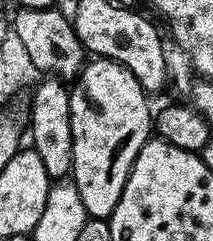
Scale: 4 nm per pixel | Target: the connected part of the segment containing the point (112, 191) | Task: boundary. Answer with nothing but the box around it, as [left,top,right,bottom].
[70,57,154,219]

